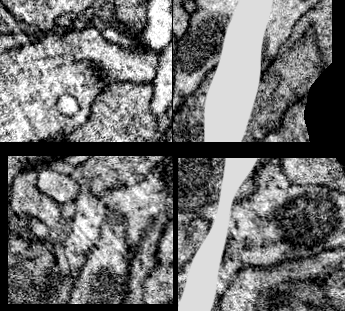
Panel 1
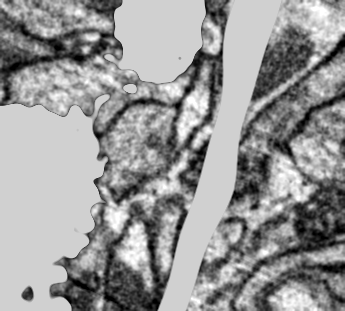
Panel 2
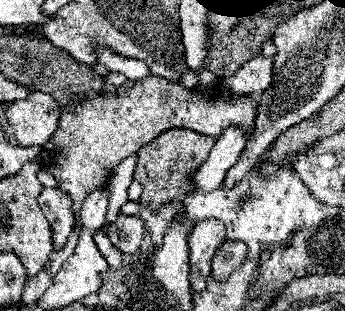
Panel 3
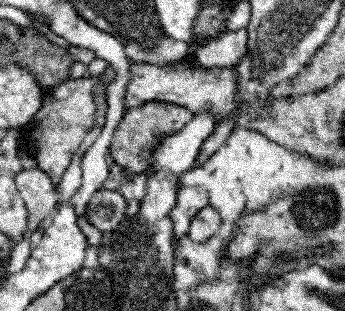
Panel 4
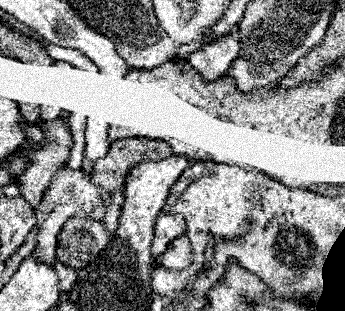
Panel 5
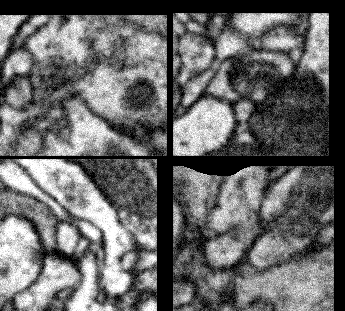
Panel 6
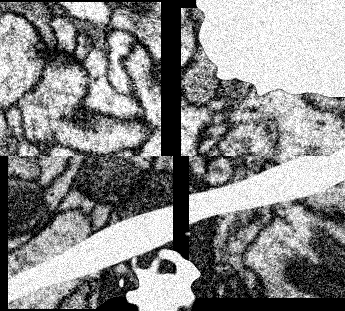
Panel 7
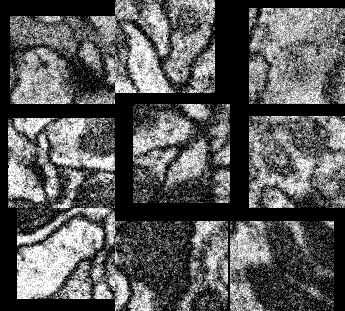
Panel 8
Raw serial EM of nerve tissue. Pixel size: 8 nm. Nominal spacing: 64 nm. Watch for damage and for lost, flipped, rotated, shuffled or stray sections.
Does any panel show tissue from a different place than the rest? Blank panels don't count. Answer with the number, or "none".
none

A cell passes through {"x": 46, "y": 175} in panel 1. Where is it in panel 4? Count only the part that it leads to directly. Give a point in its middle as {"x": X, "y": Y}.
{"x": 107, "y": 208}

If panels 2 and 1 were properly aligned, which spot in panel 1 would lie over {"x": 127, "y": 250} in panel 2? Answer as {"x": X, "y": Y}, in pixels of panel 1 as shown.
{"x": 105, "y": 236}

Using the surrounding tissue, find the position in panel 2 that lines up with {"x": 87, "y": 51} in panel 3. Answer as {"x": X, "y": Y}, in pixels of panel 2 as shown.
{"x": 41, "y": 24}

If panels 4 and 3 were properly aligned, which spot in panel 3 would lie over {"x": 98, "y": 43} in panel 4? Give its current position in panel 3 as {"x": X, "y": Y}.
{"x": 125, "y": 67}

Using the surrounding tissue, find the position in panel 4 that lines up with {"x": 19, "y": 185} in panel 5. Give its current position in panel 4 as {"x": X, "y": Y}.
{"x": 40, "y": 160}

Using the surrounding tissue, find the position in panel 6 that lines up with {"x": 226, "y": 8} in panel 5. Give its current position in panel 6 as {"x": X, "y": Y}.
{"x": 242, "y": 191}

